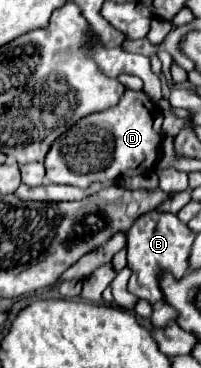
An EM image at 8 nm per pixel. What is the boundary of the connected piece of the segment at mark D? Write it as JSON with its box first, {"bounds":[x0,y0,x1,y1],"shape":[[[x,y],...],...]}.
{"bounds":[44,90,163,190],"shape":[[[126,90],[116,108],[84,116],[84,120],[78,120],[68,132],[64,132],[64,136],[54,140],[44,158],[46,180],[86,190],[96,182],[148,174],[152,172],[152,166],[156,166],[163,140],[162,123],[163,114],[158,104],[154,104],[144,92]]]}

